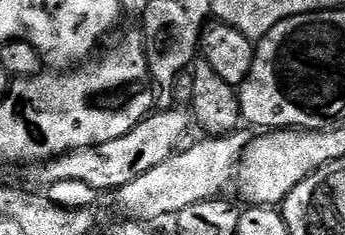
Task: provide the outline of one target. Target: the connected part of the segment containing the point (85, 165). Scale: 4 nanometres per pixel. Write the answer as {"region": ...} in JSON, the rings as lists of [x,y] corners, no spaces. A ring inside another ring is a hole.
{"region":[[[172,107],[166,112],[154,111],[144,120],[140,120],[130,132],[123,134],[123,138],[115,138],[115,142],[103,142],[99,146],[80,148],[36,165],[38,182],[42,186],[57,182],[84,182],[99,194],[109,191],[112,193],[116,189],[135,182],[139,174],[147,174],[151,166],[159,166],[159,162],[163,162],[178,151],[182,143],[180,140],[184,138],[189,124],[191,128],[190,113],[180,107]]]}

